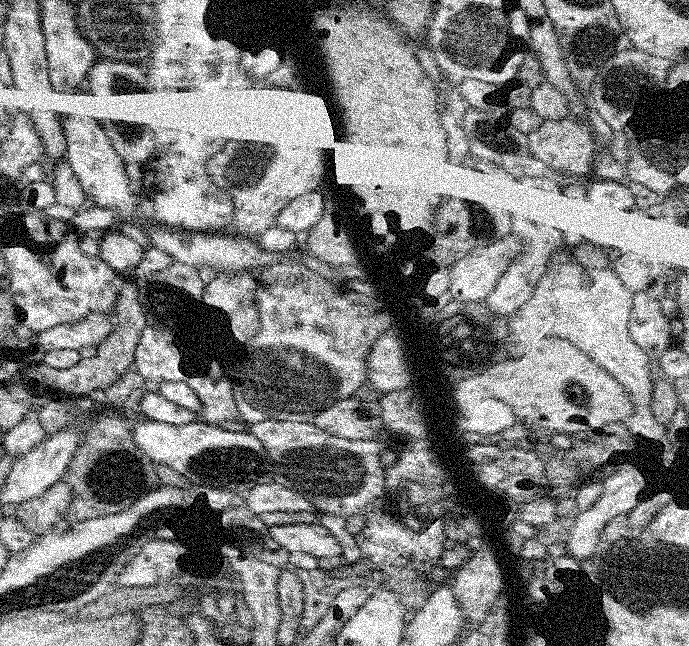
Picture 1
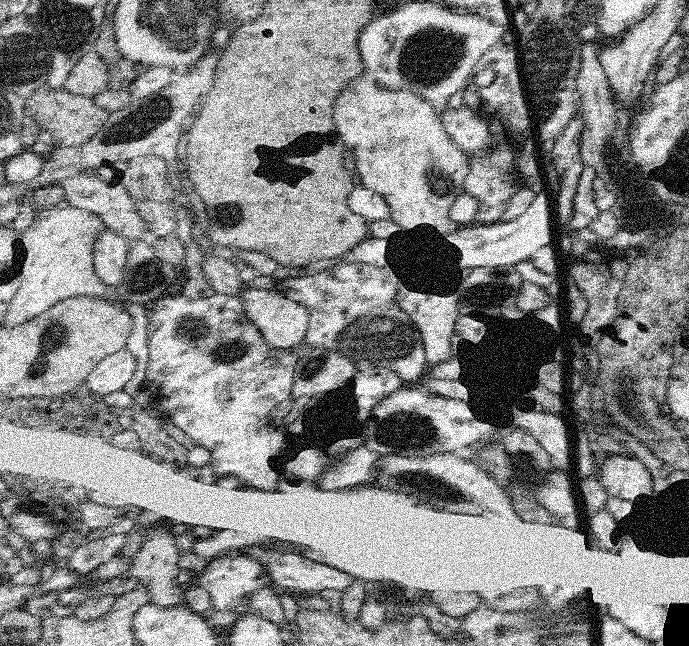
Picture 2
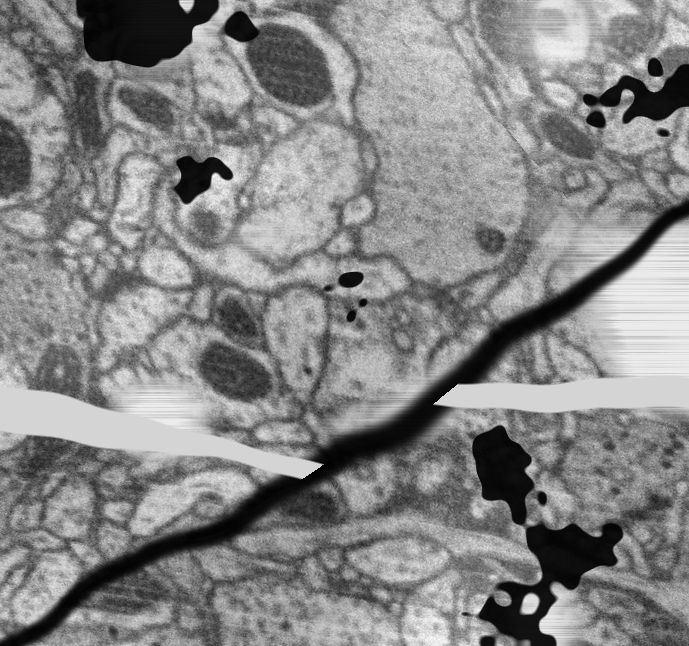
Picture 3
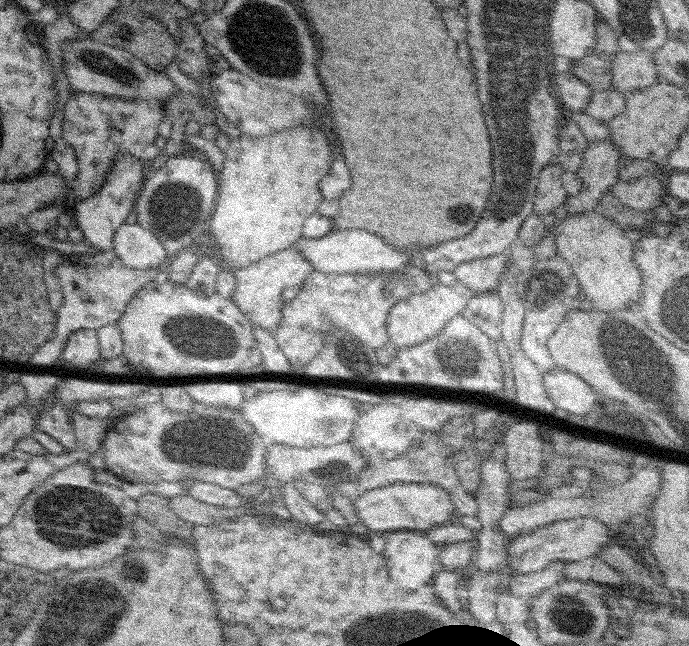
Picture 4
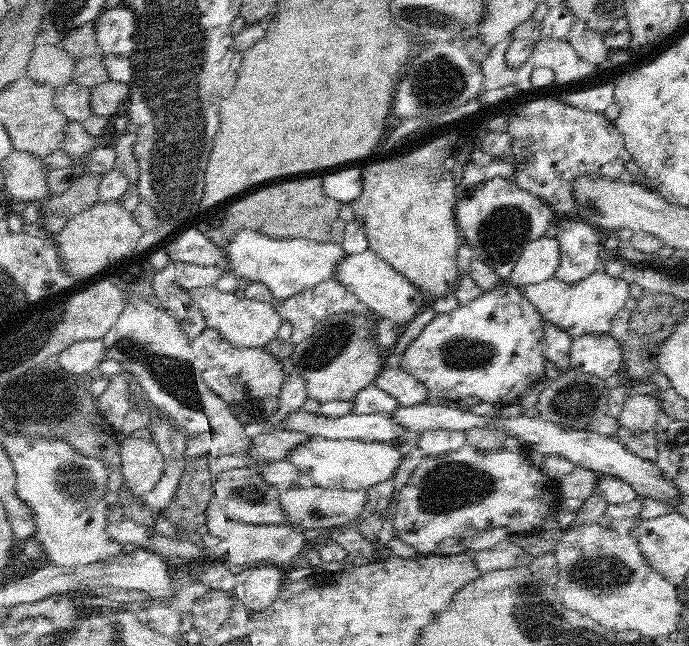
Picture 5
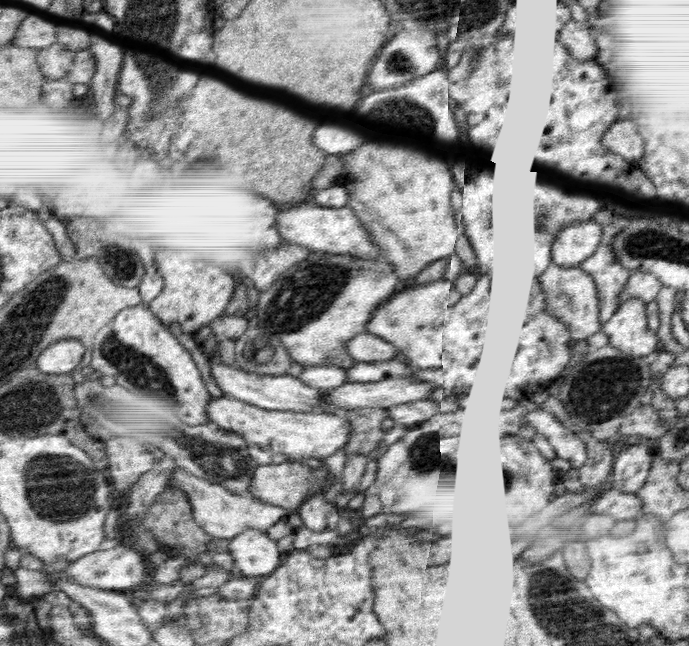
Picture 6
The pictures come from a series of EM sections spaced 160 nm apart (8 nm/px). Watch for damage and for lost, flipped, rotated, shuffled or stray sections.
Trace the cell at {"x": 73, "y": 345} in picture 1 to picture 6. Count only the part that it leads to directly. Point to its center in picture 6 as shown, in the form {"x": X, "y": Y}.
{"x": 477, "y": 346}

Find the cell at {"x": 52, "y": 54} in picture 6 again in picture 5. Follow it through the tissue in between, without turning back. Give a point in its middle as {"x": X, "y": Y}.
{"x": 72, "y": 101}

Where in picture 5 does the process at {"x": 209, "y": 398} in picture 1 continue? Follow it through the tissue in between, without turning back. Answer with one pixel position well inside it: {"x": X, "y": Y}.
{"x": 385, "y": 292}

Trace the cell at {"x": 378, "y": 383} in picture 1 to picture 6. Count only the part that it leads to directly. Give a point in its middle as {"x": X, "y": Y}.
{"x": 192, "y": 293}

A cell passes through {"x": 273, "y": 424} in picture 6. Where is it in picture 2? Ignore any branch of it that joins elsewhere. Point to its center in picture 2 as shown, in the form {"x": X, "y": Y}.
{"x": 413, "y": 420}

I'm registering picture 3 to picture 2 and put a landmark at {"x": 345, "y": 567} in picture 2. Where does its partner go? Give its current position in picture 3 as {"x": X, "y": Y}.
{"x": 333, "y": 541}

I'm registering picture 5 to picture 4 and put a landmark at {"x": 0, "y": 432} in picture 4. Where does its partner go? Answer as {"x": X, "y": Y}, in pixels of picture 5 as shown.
{"x": 674, "y": 493}

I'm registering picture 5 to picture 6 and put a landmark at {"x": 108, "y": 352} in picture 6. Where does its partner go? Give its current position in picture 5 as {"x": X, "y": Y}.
{"x": 119, "y": 347}

